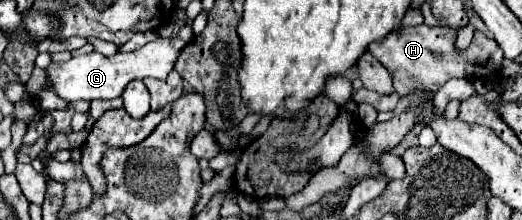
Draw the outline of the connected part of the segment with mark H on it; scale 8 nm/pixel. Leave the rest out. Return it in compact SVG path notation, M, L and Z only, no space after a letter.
M423 23L417 27L395 29L383 41L375 41L367 49L389 69L399 97L411 93L411 89L415 87L425 87L435 93L453 77L473 77L487 81L495 81L501 77L501 63L505 57L495 39L485 37L481 31L475 31L475 37L465 51L455 51L453 43L455 31L451 27L429 27Z

